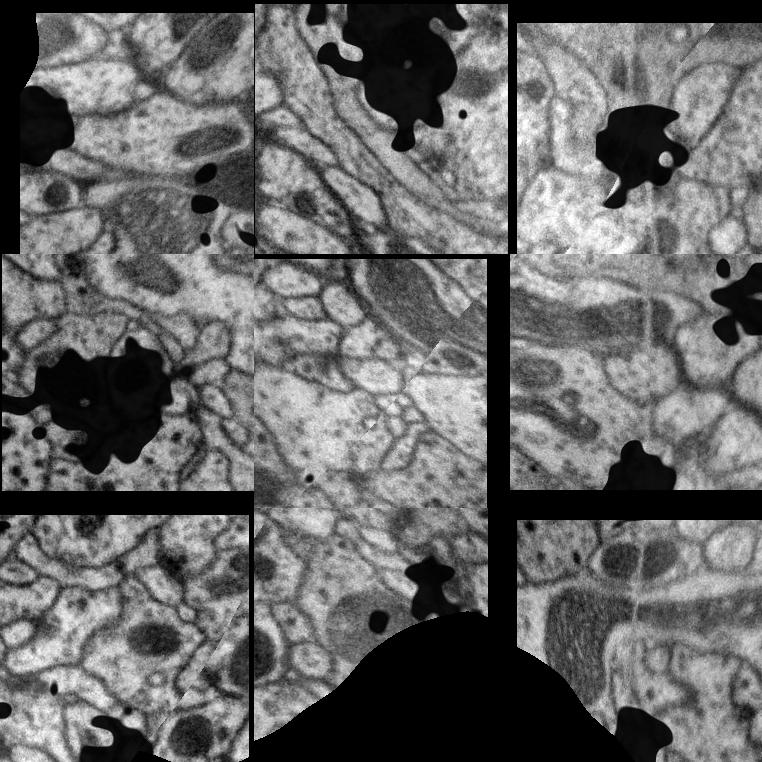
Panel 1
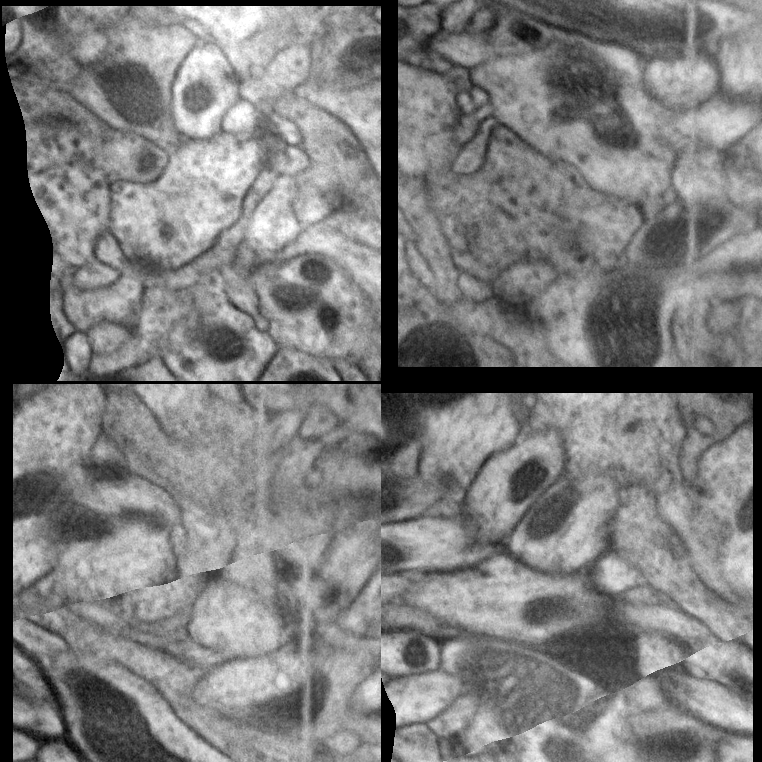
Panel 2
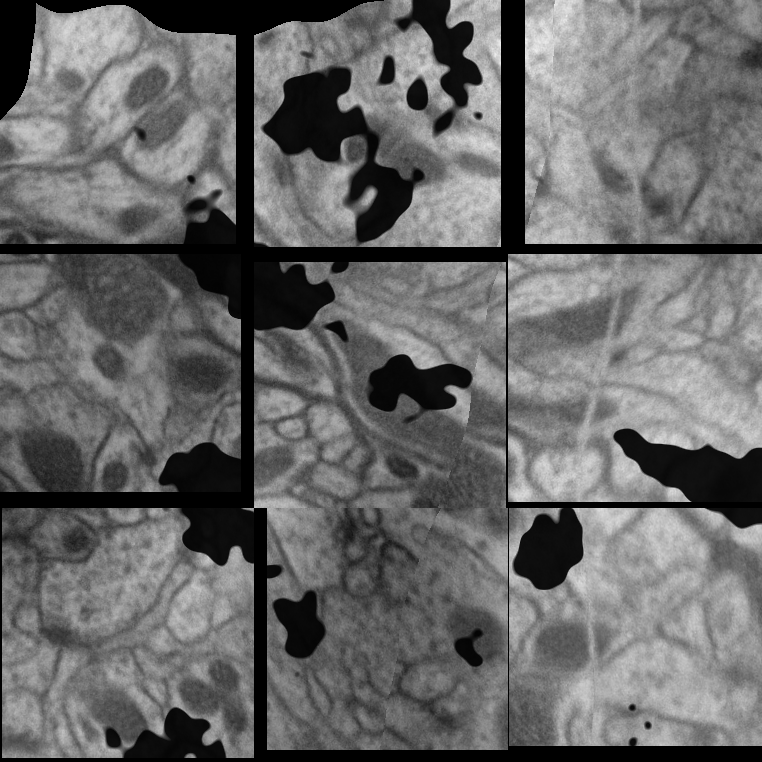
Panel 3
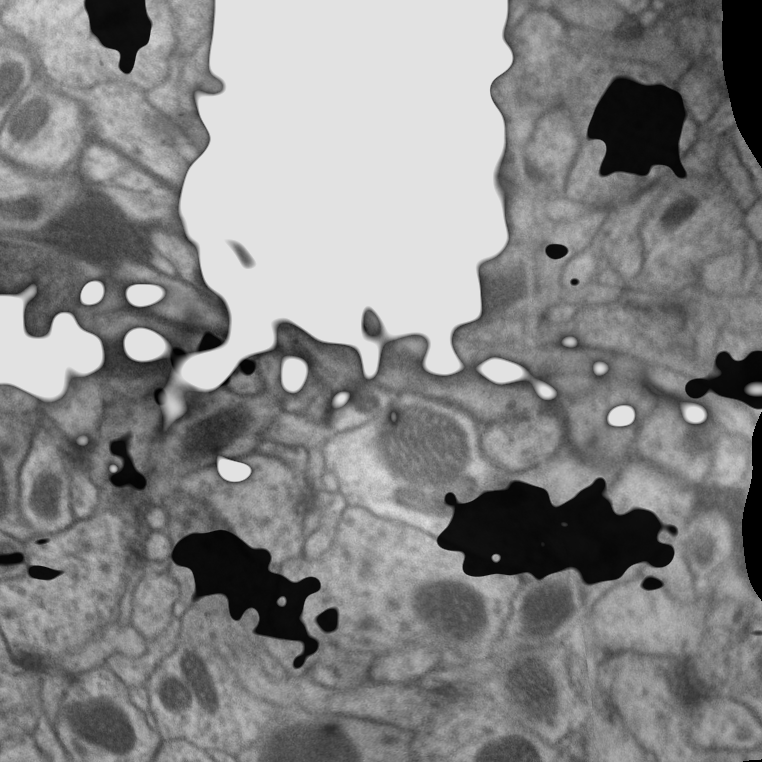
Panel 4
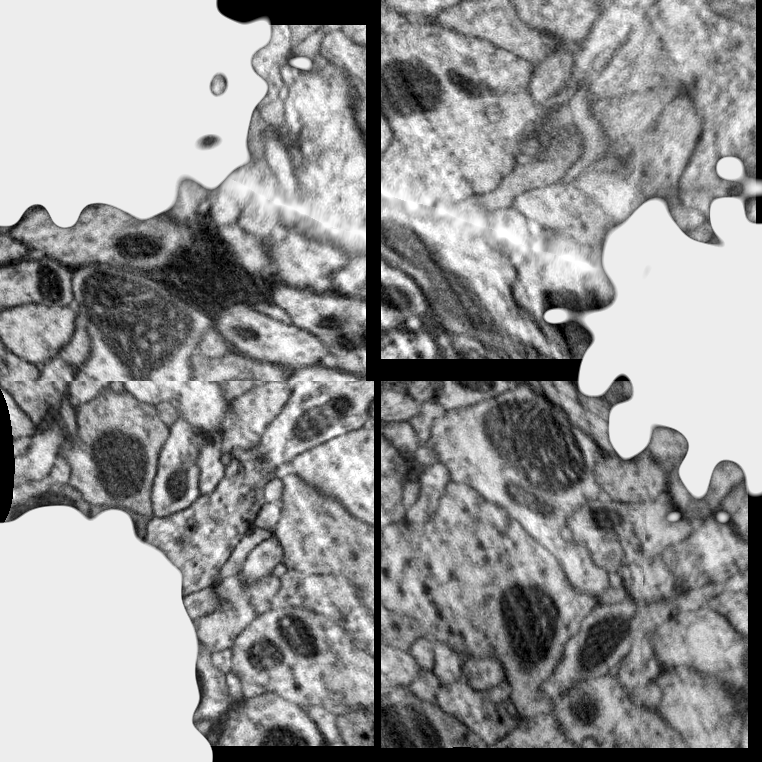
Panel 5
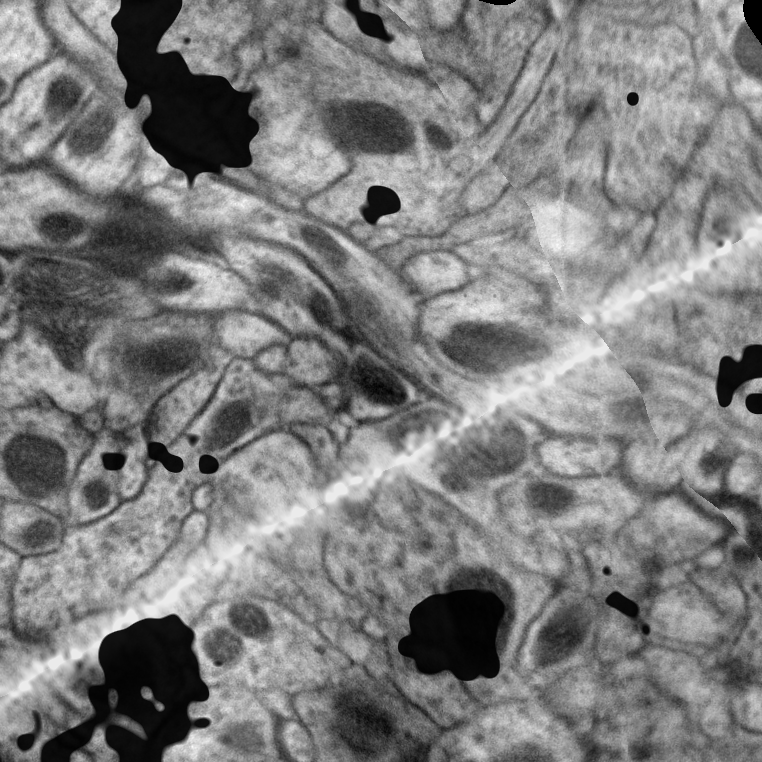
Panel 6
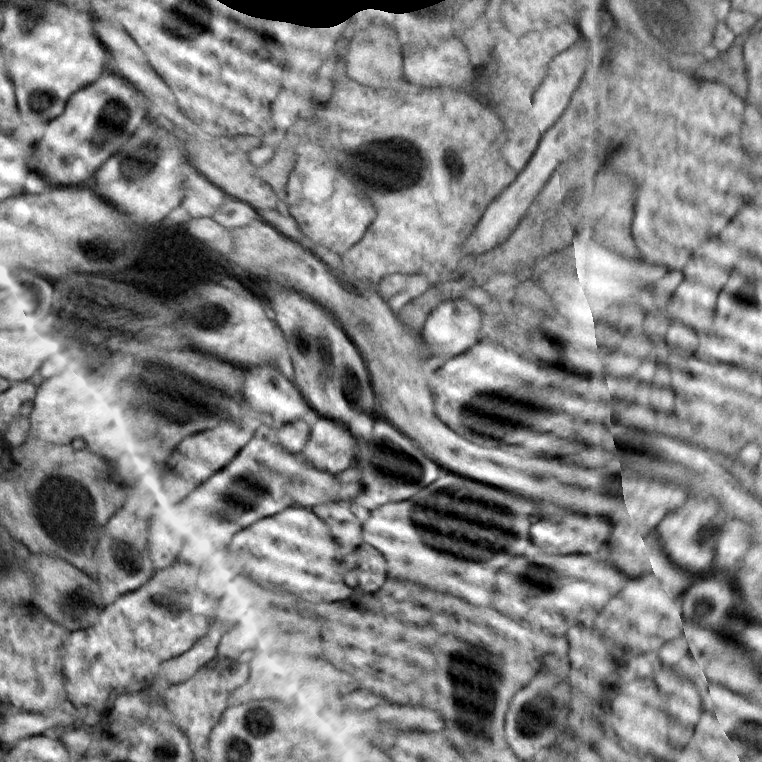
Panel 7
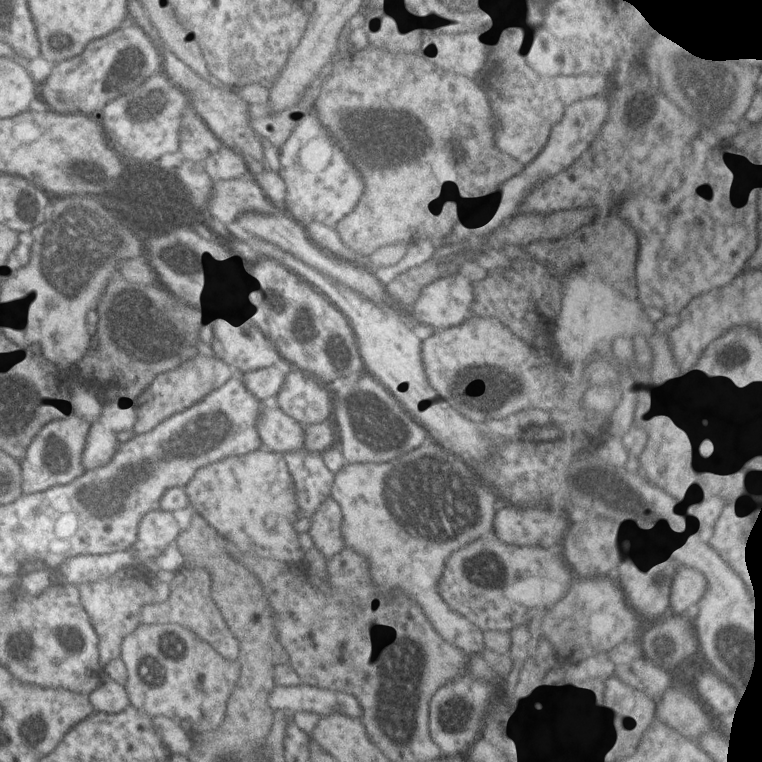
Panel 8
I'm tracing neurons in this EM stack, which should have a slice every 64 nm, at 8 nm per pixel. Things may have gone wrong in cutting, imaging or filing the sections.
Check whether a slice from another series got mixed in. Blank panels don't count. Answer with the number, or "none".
none

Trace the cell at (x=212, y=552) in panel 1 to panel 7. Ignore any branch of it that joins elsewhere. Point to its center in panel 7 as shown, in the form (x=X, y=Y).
(x=237, y=640)

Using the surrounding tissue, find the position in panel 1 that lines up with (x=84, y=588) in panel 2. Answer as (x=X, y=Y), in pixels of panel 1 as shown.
(x=451, y=146)

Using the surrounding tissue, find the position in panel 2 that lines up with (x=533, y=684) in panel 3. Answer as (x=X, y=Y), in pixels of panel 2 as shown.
(x=635, y=284)

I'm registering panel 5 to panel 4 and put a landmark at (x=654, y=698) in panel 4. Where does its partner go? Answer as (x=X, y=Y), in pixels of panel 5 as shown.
(x=709, y=710)

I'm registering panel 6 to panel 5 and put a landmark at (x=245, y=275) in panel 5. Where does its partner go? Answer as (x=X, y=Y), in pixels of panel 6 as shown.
(x=180, y=226)

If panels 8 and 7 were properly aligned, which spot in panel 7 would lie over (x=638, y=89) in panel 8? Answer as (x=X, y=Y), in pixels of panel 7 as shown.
(x=608, y=35)

